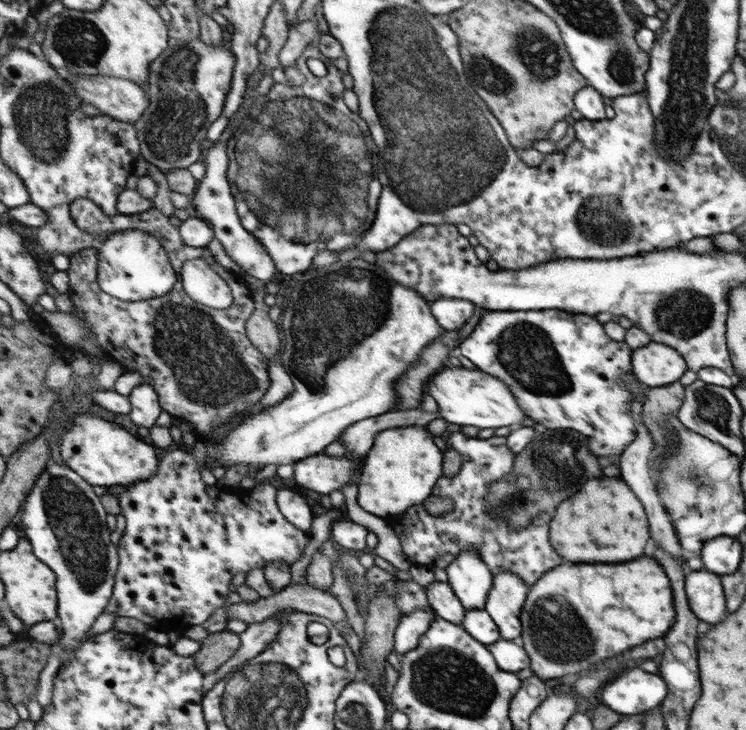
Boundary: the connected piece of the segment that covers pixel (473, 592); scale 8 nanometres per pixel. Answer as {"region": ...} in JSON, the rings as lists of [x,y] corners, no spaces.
{"region":[[[463,551],[446,569],[448,584],[465,611],[484,609],[493,588],[493,572],[473,551]]]}

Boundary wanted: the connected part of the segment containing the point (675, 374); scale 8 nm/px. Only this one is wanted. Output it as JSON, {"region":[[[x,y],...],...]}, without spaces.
{"region":[[[651,341],[633,350],[632,372],[648,388],[666,387],[680,381],[688,371],[684,359],[673,346]]]}

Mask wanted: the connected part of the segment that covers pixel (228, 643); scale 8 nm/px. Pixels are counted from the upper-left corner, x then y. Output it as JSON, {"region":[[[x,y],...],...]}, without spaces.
{"region":[[[227,629],[209,633],[200,643],[202,643],[200,650],[192,657],[194,657],[194,664],[197,664],[198,669],[205,675],[217,671],[226,660],[236,654],[238,648],[241,648],[240,636]]]}

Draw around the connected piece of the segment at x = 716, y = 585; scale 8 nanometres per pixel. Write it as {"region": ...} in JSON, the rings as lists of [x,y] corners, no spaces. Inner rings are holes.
{"region":[[[703,570],[689,571],[686,576],[686,592],[690,592],[690,604],[702,620],[716,624],[724,618],[724,592],[720,584],[721,576]]]}

